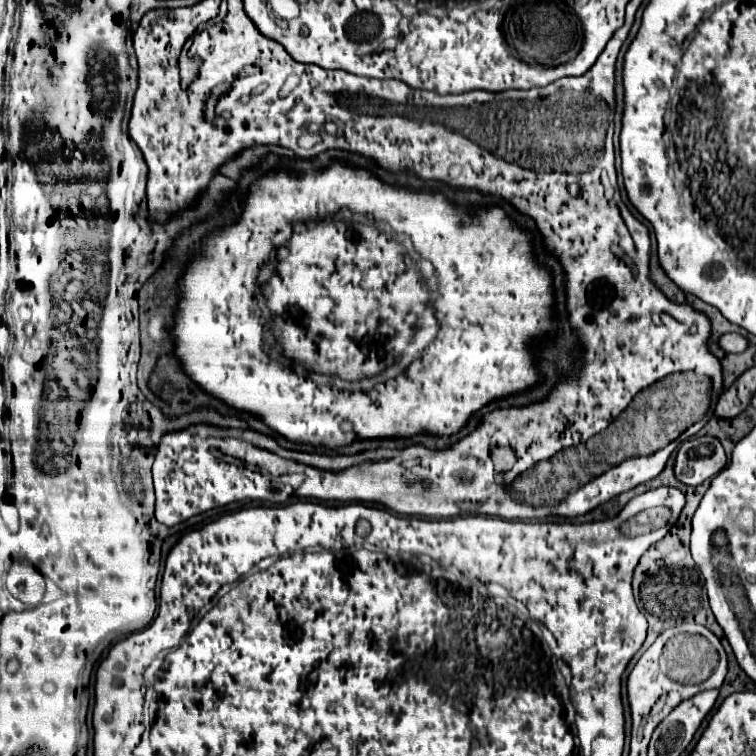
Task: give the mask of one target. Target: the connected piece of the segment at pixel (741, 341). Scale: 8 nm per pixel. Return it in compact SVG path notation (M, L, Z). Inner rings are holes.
M725 333L719 337L717 345L727 353L741 353L741 349L745 349L745 337L741 337L739 333Z

